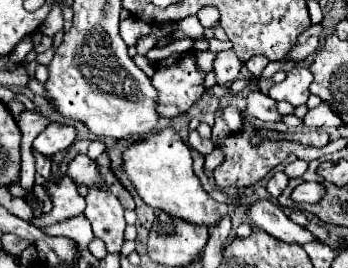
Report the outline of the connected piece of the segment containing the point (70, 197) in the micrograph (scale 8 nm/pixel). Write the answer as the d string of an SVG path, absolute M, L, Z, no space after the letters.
M62 173L60 181L54 181L54 175L50 175L48 193L50 193L52 209L48 213L34 218L32 224L36 227L43 228L54 225L54 223L60 223L60 221L66 221L74 215L80 215L86 207L84 199L76 191L76 185L72 183L72 179L66 173Z

